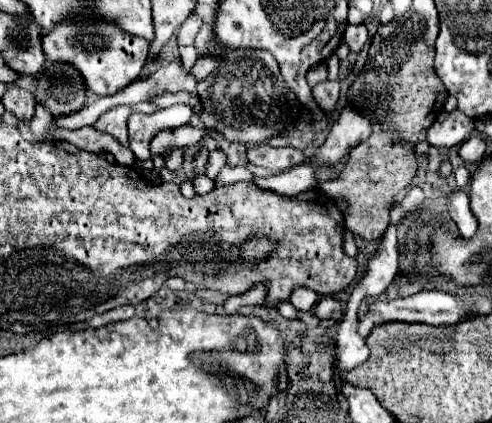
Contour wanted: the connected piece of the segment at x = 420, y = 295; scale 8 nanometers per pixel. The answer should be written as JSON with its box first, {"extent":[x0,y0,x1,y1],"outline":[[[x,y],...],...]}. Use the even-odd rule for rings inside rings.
{"extent":[359,290,469,338],"outline":[[[421,290],[413,296],[407,298],[399,298],[393,302],[379,302],[375,304],[361,320],[359,320],[359,334],[363,338],[369,336],[369,332],[379,326],[381,322],[423,322],[423,324],[431,324],[431,326],[451,326],[455,322],[461,320],[461,316],[465,316],[469,312],[469,306],[461,304],[455,300],[453,294],[443,292],[443,290]]]}

